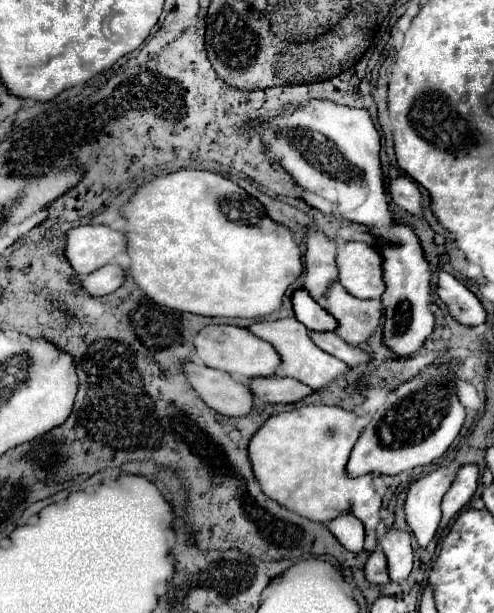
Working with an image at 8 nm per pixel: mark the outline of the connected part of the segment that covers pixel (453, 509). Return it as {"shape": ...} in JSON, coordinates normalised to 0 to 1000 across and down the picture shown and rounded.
{"shape":[[[939,757],[927,767],[927,773],[923,773],[915,793],[911,793],[911,799],[899,806],[891,868],[947,822],[947,816],[964,803],[964,793],[968,793],[968,760],[964,757]]]}

